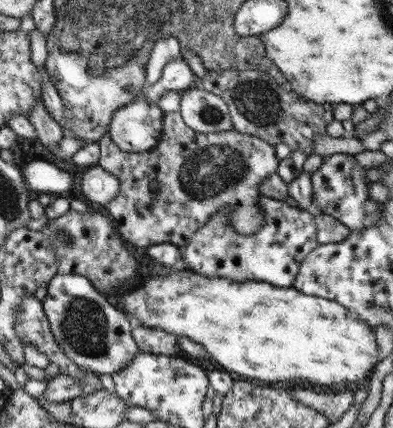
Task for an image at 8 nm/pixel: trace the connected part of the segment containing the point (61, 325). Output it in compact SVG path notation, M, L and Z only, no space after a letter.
M56 272L46 284L46 297L40 303L55 343L83 372L111 375L123 371L139 352L131 338L129 321L118 305L99 294L80 274Z

